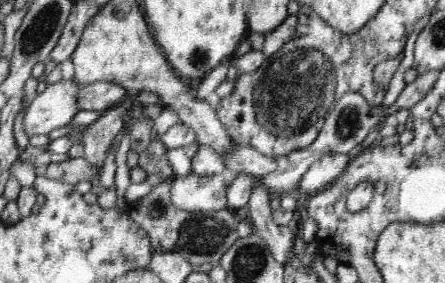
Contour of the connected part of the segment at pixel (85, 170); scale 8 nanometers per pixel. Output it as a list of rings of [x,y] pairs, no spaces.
[[[83,157],[62,161],[62,163],[52,163],[47,170],[47,177],[62,183],[74,186],[82,181],[94,180],[100,177],[100,171],[94,166],[90,166]]]

